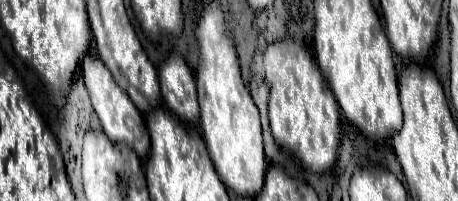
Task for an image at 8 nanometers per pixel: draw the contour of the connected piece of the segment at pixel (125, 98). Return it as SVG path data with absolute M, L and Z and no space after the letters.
M86 54L82 60L82 78L86 84L86 90L90 94L92 106L102 122L102 128L106 132L106 136L112 142L118 144L128 144L140 158L146 158L150 152L150 140L148 140L148 130L144 124L144 118L140 114L140 110L132 104L130 96L116 84L112 72L104 66L104 62L100 60L98 54Z

